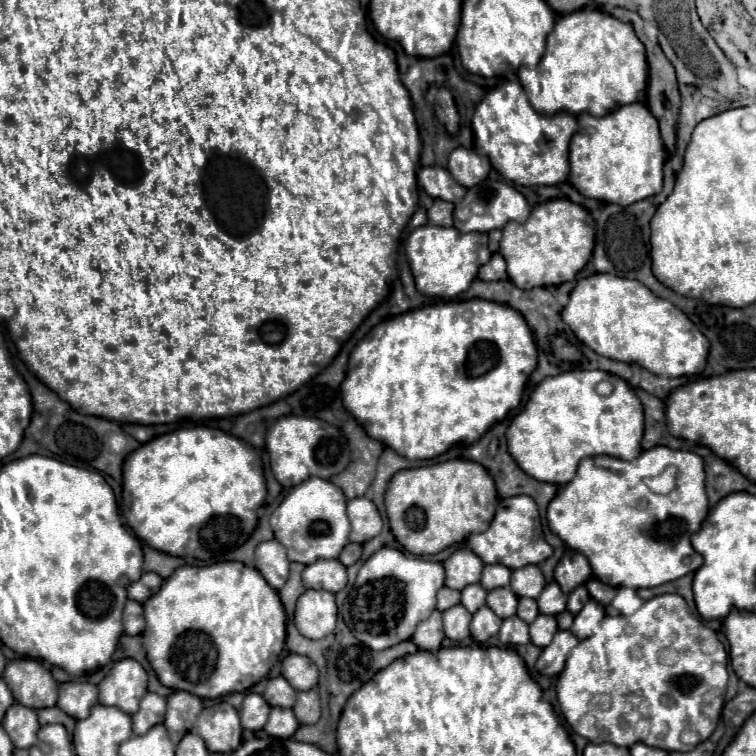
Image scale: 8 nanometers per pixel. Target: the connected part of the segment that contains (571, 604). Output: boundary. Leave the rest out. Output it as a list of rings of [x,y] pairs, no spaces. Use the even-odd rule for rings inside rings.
[[[578,586],[574,592],[570,592],[566,608],[568,608],[568,612],[578,614],[578,612],[580,612],[580,608],[582,608],[582,606],[584,606],[588,600],[590,600],[590,594],[588,594],[586,586]]]

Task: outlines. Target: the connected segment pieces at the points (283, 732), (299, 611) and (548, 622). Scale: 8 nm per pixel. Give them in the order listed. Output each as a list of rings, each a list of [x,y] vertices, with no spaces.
[[[272,708],[264,732],[274,738],[290,738],[298,728],[298,720],[290,708]]]
[[[306,590],[294,610],[294,624],[298,632],[306,638],[320,640],[336,628],[338,608],[334,594],[326,590]]]
[[[536,616],[536,620],[530,624],[530,642],[538,648],[546,648],[554,634],[558,632],[558,626],[556,626],[556,618],[554,616]]]

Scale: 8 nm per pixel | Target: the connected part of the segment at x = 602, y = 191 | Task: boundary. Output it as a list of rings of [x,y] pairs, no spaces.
[[[640,102],[620,106],[608,116],[578,116],[578,132],[570,140],[570,182],[586,198],[628,206],[662,190],[666,150],[656,118]]]

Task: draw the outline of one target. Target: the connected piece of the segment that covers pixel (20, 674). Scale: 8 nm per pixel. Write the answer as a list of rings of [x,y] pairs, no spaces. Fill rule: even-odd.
[[[32,658],[12,660],[2,678],[12,690],[16,702],[34,710],[56,706],[58,682],[52,678],[50,668],[44,662]]]

